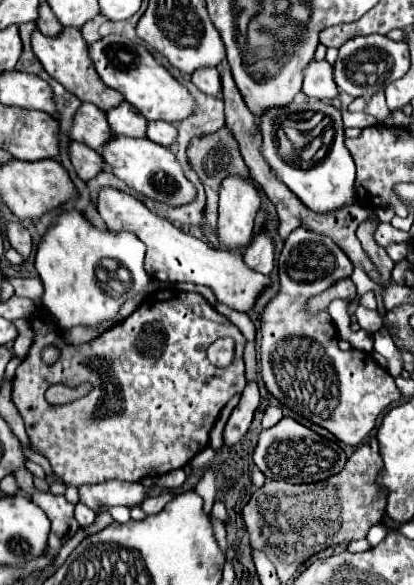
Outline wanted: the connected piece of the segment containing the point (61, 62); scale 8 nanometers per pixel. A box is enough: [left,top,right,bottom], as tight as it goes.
[32,26,124,110]

